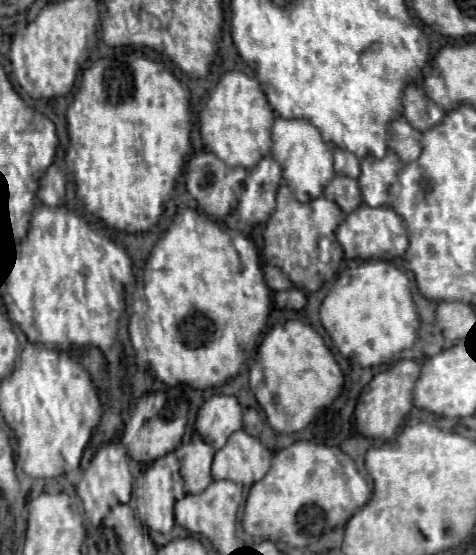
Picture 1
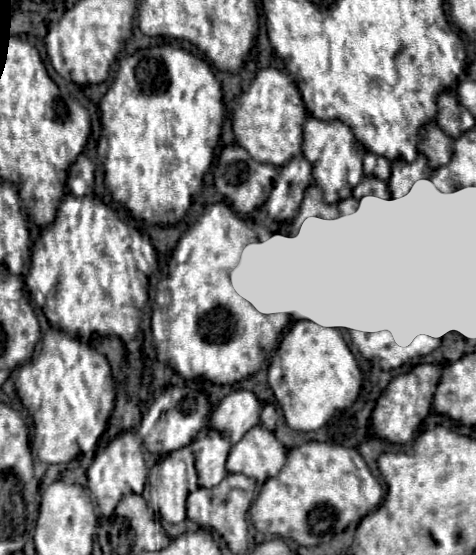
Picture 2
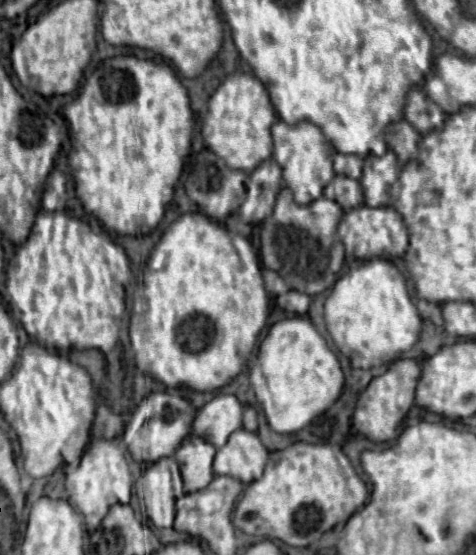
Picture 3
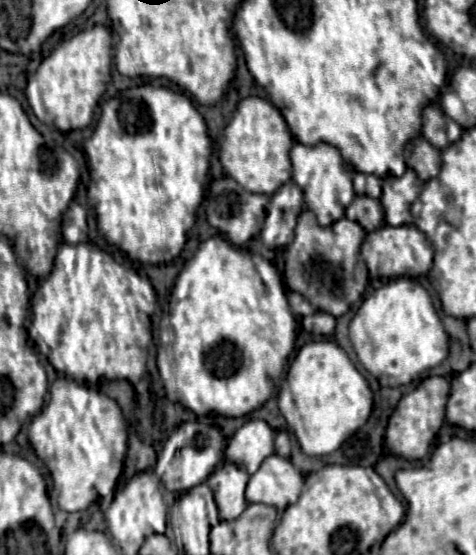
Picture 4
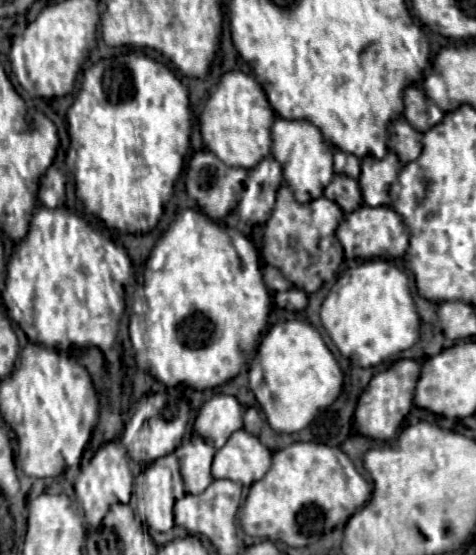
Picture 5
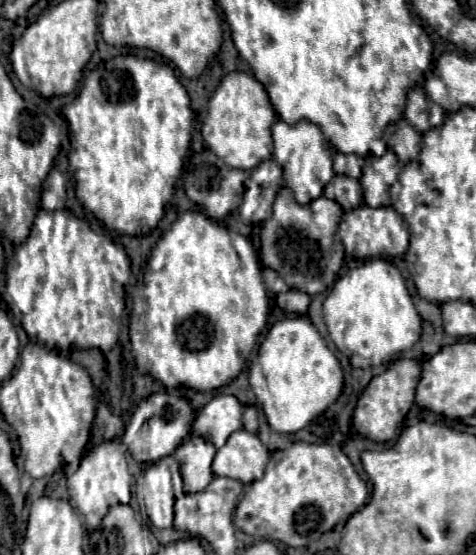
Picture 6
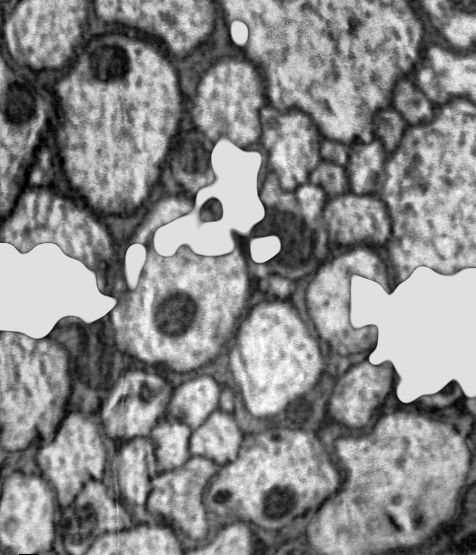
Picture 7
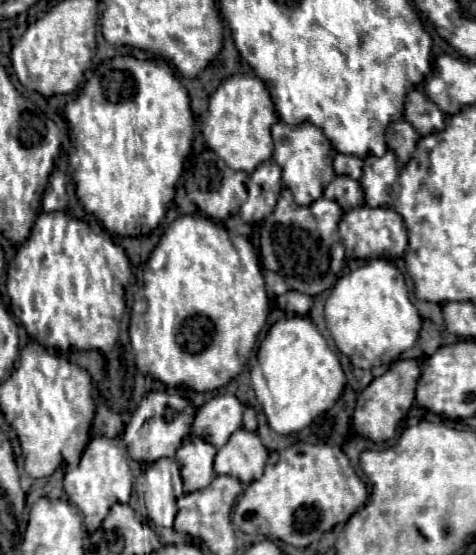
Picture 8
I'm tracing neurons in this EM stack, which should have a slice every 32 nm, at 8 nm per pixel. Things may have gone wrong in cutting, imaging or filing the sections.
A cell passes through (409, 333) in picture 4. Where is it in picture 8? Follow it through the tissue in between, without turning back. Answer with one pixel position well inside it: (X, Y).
(370, 317)

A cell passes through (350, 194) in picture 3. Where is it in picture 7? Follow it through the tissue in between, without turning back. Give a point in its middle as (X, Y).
(332, 178)

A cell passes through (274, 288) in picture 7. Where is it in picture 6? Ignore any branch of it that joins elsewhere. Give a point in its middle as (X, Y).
(294, 301)

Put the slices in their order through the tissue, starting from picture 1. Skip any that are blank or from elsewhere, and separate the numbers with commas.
1, 5, 2, 4, 6, 3, 8, 7

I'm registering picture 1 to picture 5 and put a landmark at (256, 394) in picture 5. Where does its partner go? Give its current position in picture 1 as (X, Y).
(256, 394)

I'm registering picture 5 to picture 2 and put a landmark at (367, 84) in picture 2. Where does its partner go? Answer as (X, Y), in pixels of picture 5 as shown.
(333, 83)

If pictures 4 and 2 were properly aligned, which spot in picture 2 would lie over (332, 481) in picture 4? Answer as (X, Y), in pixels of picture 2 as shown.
(314, 458)

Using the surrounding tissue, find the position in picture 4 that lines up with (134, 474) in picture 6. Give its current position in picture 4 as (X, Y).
(168, 504)

